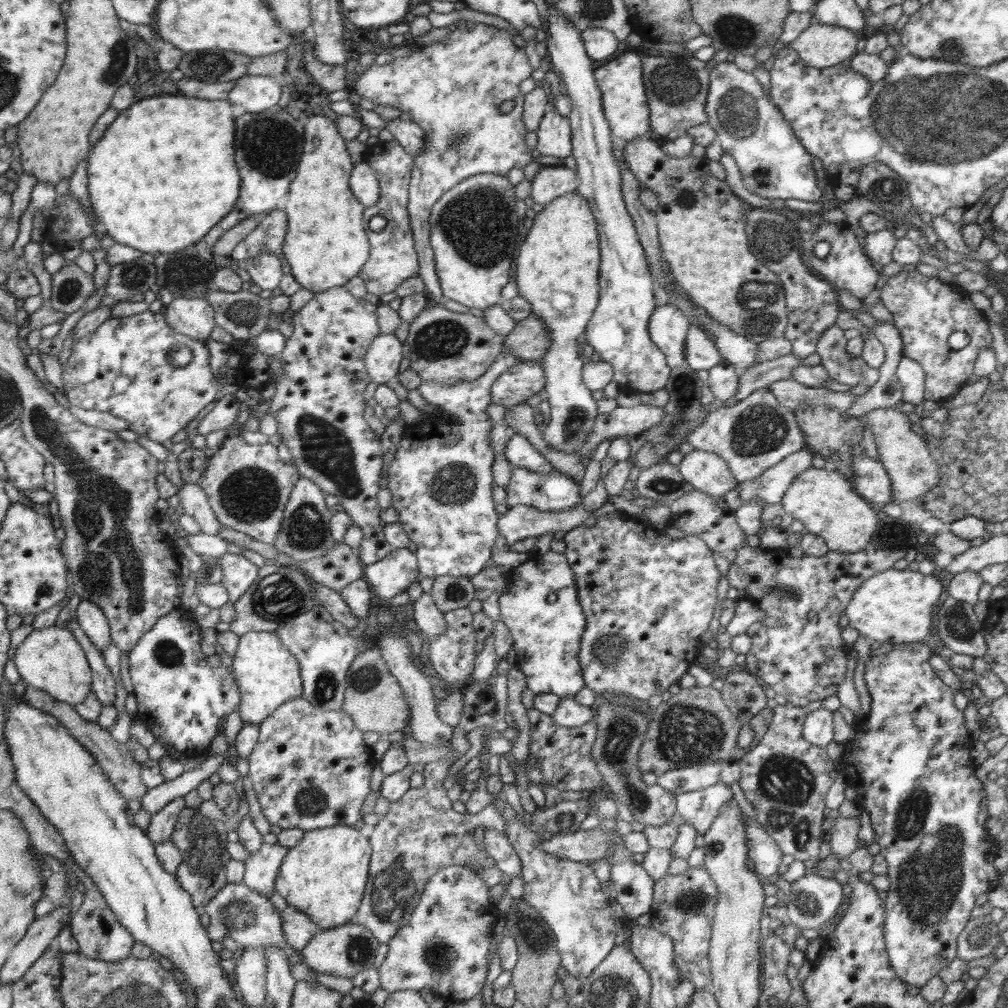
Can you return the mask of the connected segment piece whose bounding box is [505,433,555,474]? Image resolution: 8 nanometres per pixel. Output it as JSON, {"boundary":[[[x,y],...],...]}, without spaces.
{"boundary":[[[518,433],[506,443],[505,455],[513,467],[522,466],[536,474],[550,474],[555,470],[552,463],[540,454],[526,437]]]}

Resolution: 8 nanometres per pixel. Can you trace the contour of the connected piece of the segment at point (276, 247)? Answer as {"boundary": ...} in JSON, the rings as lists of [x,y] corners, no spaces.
{"boundary":[[[279,208],[268,213],[265,218],[250,234],[239,242],[230,254],[236,261],[244,261],[246,258],[256,258],[262,252],[270,252],[280,258],[284,272],[290,273],[291,268],[286,264],[286,257],[282,251],[282,244],[287,232],[287,215]]]}

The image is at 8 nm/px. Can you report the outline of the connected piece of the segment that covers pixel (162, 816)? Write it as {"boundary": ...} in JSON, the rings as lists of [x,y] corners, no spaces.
{"boundary":[[[178,797],[166,804],[162,810],[158,810],[150,820],[149,829],[146,830],[148,838],[153,843],[170,839],[183,808],[186,808],[186,800],[184,797]]]}

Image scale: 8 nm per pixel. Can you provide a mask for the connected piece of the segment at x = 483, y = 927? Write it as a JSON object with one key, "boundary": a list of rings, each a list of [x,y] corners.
{"boundary":[[[462,865],[445,866],[436,871],[425,884],[420,902],[414,908],[406,925],[400,927],[387,942],[387,958],[380,969],[381,987],[389,993],[399,990],[429,988],[450,1002],[470,1000],[482,992],[488,978],[490,944],[494,936],[494,924],[504,914],[489,898],[489,888],[476,872]]]}

